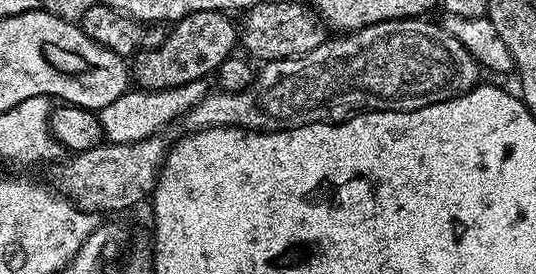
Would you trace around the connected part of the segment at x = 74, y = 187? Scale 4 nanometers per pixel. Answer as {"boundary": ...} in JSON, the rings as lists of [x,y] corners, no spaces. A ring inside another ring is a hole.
{"boundary":[[[162,134],[151,135],[148,139],[137,140],[130,143],[100,142],[98,145],[79,149],[72,157],[71,163],[67,163],[59,171],[59,187],[66,198],[70,199],[76,207],[100,213],[99,211],[127,211],[130,212],[138,202],[146,200],[154,192],[155,183],[159,180],[159,171],[163,168],[163,158],[169,150],[168,140],[162,139]]]}

